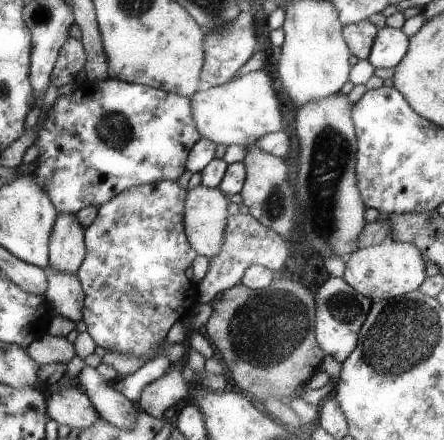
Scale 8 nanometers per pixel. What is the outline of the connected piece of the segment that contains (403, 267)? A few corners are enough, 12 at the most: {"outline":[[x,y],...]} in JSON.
{"outline":[[389,235],[346,258],[343,279],[373,302],[426,281],[422,250]]}

